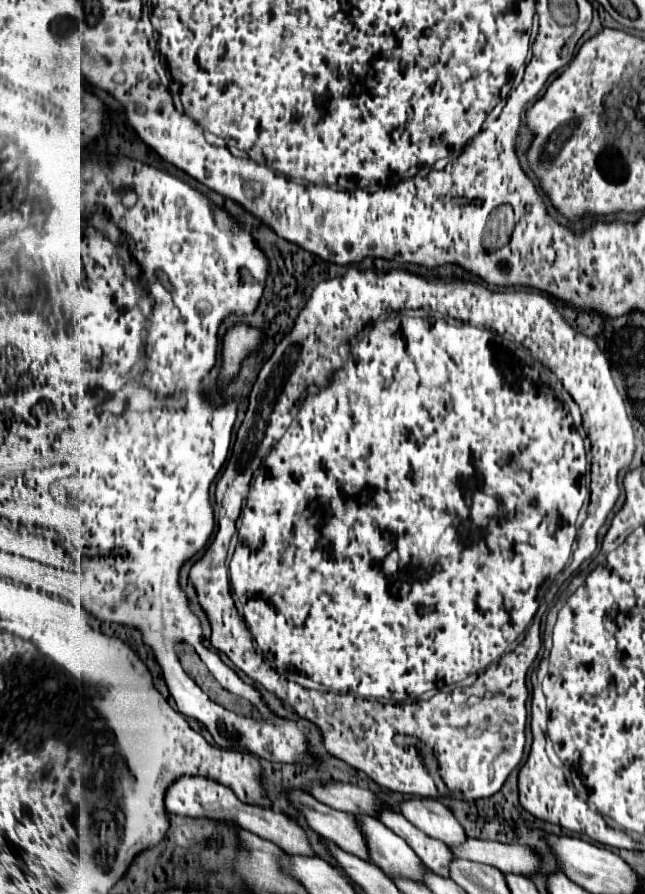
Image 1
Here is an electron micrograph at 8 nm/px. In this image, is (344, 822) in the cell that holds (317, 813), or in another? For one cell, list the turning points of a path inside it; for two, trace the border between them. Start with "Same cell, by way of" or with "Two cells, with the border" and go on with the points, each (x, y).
Same cell, by way of (330, 819)

